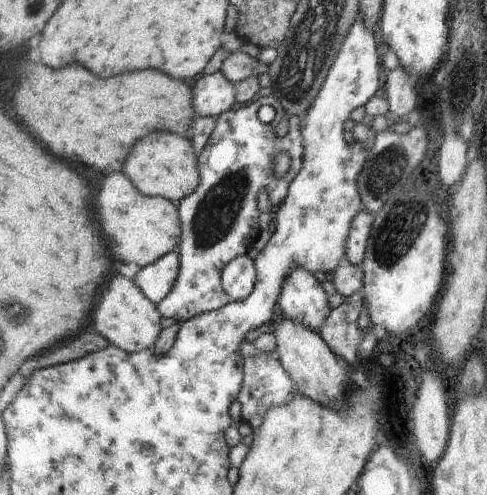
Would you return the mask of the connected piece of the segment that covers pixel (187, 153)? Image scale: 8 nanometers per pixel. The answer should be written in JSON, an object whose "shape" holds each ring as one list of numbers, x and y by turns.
{"shape":[[164,131,151,132,134,144,124,162,123,173,142,194,162,197,173,203,194,192,200,182,197,154,190,138]]}

